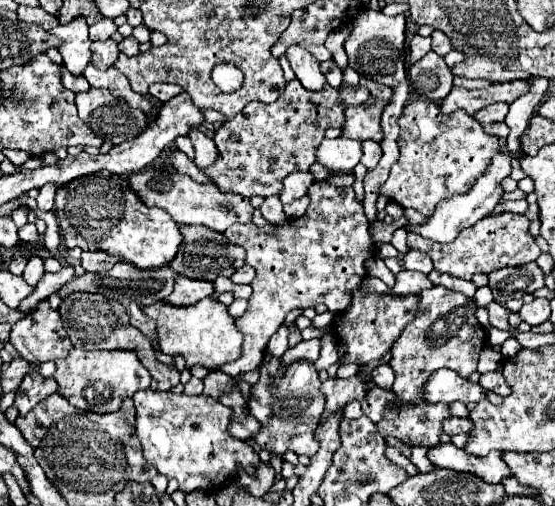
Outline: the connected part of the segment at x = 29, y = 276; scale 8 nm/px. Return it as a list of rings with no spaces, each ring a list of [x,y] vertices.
[[[31,255],[25,271],[23,271],[23,279],[29,283],[29,285],[37,285],[37,281],[43,277],[45,269],[43,269],[43,259],[37,257],[37,255]]]

